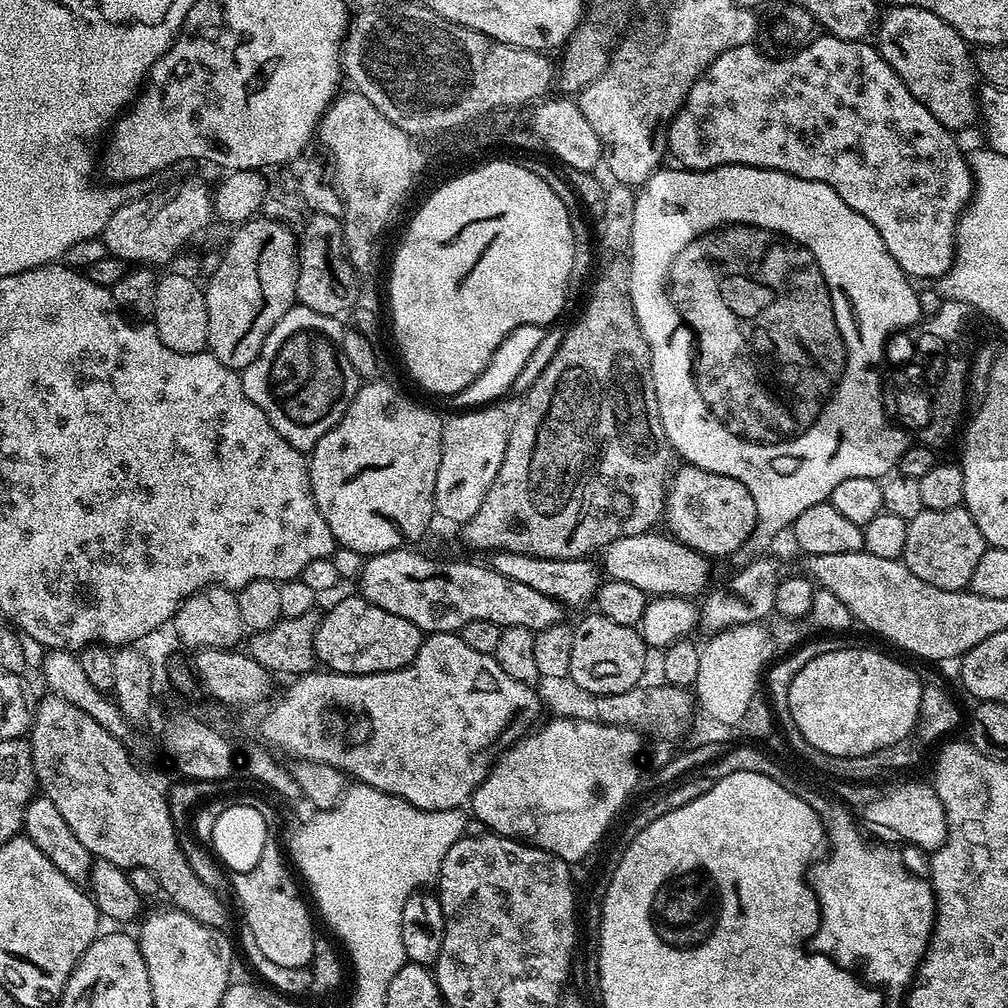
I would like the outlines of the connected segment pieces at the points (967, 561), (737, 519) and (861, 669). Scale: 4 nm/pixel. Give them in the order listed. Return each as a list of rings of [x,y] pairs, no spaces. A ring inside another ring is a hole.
[[[961,506],[950,510],[925,510],[918,518],[908,521],[906,550],[903,561],[922,582],[938,586],[938,590],[963,592],[969,587],[974,568],[981,561],[986,545],[982,530],[974,522],[967,508]]]
[[[684,464],[677,472],[675,469],[666,488],[664,516],[672,539],[709,558],[728,558],[739,553],[756,529],[756,507],[750,490],[734,478],[696,468],[693,464]]]
[[[857,646],[822,654],[807,662],[790,685],[789,712],[811,746],[832,755],[869,756],[871,752],[889,748],[891,744],[912,735],[924,689],[925,685],[920,684],[915,670],[907,668],[902,661],[872,648]]]

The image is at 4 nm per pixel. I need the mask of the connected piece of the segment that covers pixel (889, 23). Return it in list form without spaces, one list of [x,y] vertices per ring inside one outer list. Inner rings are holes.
[[[892,6],[879,17],[874,32],[874,44],[879,48],[882,58],[902,78],[906,90],[942,122],[949,130],[964,128],[978,116],[976,85],[978,73],[970,46],[938,14],[922,10],[918,6]],[[974,84],[976,85],[974,86]]]

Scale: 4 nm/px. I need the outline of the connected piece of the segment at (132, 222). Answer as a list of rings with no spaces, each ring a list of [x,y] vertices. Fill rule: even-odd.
[[[184,180],[173,192],[152,192],[129,198],[121,204],[102,233],[108,255],[132,266],[168,264],[195,236],[200,236],[214,220],[213,189],[200,180]]]

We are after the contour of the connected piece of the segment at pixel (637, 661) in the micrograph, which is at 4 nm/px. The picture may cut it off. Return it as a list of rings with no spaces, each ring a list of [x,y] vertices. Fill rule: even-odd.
[[[590,612],[579,623],[573,627],[572,637],[574,643],[571,647],[570,670],[568,675],[580,688],[594,695],[610,695],[624,693],[641,683],[646,666],[646,654],[648,647],[644,637],[636,628],[619,625],[618,622],[610,621],[604,615],[597,612]]]

